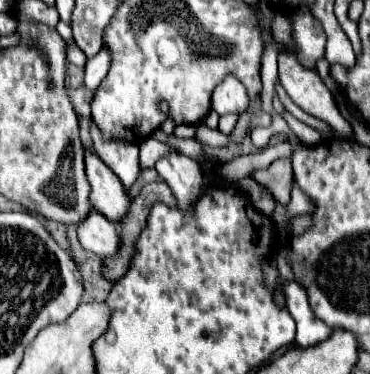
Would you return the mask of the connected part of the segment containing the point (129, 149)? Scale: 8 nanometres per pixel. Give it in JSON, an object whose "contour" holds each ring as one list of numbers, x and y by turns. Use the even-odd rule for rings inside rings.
{"contour":[[92,125,90,131,92,131,92,141,94,141,96,153,120,177,124,187,130,187,142,171,138,145,128,143,128,141,106,141,100,135,100,131,96,129,96,125]]}

